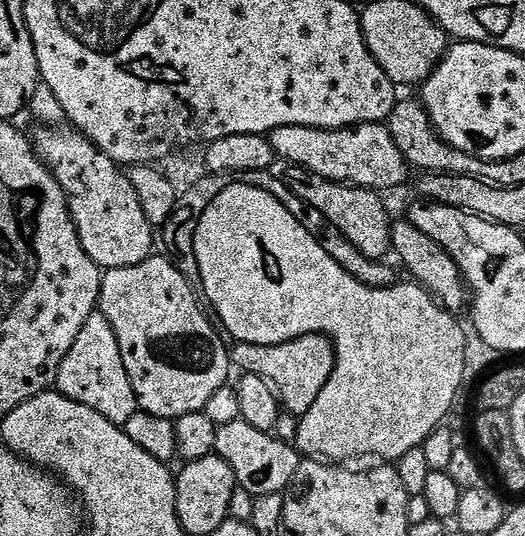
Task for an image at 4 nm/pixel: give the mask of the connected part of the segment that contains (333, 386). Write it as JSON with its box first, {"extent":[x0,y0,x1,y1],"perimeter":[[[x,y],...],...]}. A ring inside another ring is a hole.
{"extent":[195,182,467,462],"perimeter":[[[239,182],[228,183],[225,190],[221,190],[221,194],[217,194],[217,198],[213,198],[213,202],[209,202],[209,210],[205,210],[205,214],[201,214],[201,222],[197,222],[197,230],[195,231],[195,253],[197,254],[197,266],[199,267],[199,284],[201,285],[201,292],[203,288],[202,295],[205,297],[207,295],[206,303],[209,305],[211,303],[210,311],[214,313],[217,317],[219,315],[218,323],[221,325],[223,323],[222,331],[226,333],[228,337],[232,336],[232,341],[241,343],[241,344],[256,344],[257,346],[273,346],[274,344],[280,344],[281,342],[289,342],[293,338],[301,338],[302,336],[309,336],[311,334],[322,334],[335,345],[335,369],[333,374],[329,378],[327,383],[327,391],[324,395],[321,395],[317,398],[317,402],[313,402],[313,406],[306,414],[301,417],[298,421],[299,429],[295,432],[295,437],[293,437],[293,443],[300,453],[307,458],[318,458],[324,462],[351,462],[354,456],[384,456],[384,461],[387,462],[398,462],[414,453],[416,450],[422,449],[425,438],[429,438],[429,434],[433,434],[435,428],[440,427],[444,423],[443,420],[451,412],[451,407],[455,404],[455,399],[459,396],[459,387],[463,384],[463,375],[467,372],[467,336],[463,333],[463,328],[458,324],[456,317],[452,313],[448,312],[422,284],[417,284],[414,282],[398,282],[393,285],[390,285],[388,288],[377,288],[373,285],[367,285],[365,282],[358,281],[353,274],[349,274],[343,269],[338,262],[330,256],[326,248],[321,246],[321,242],[317,242],[317,238],[313,238],[313,234],[309,234],[309,230],[301,224],[301,222],[294,216],[292,209],[290,207],[283,205],[277,197],[274,196],[271,192],[266,192],[263,188],[258,188],[255,184],[235,184]]]}

